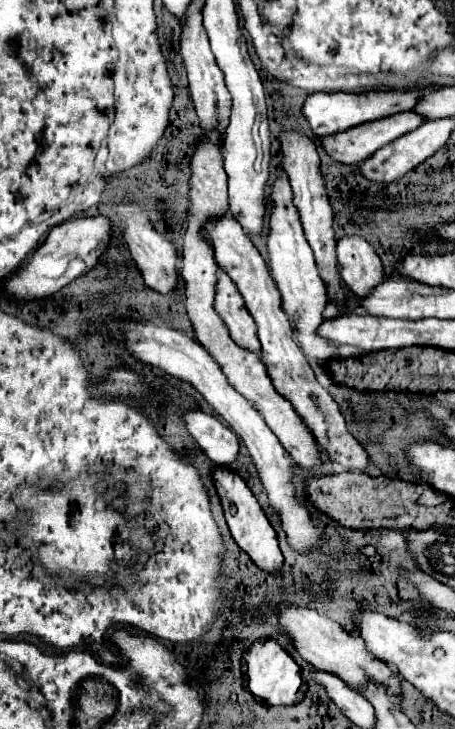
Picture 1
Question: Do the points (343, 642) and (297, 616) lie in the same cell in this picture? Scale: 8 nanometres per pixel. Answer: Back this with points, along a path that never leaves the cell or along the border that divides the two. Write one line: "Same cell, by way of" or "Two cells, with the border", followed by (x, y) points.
Same cell, by way of (330, 642)

